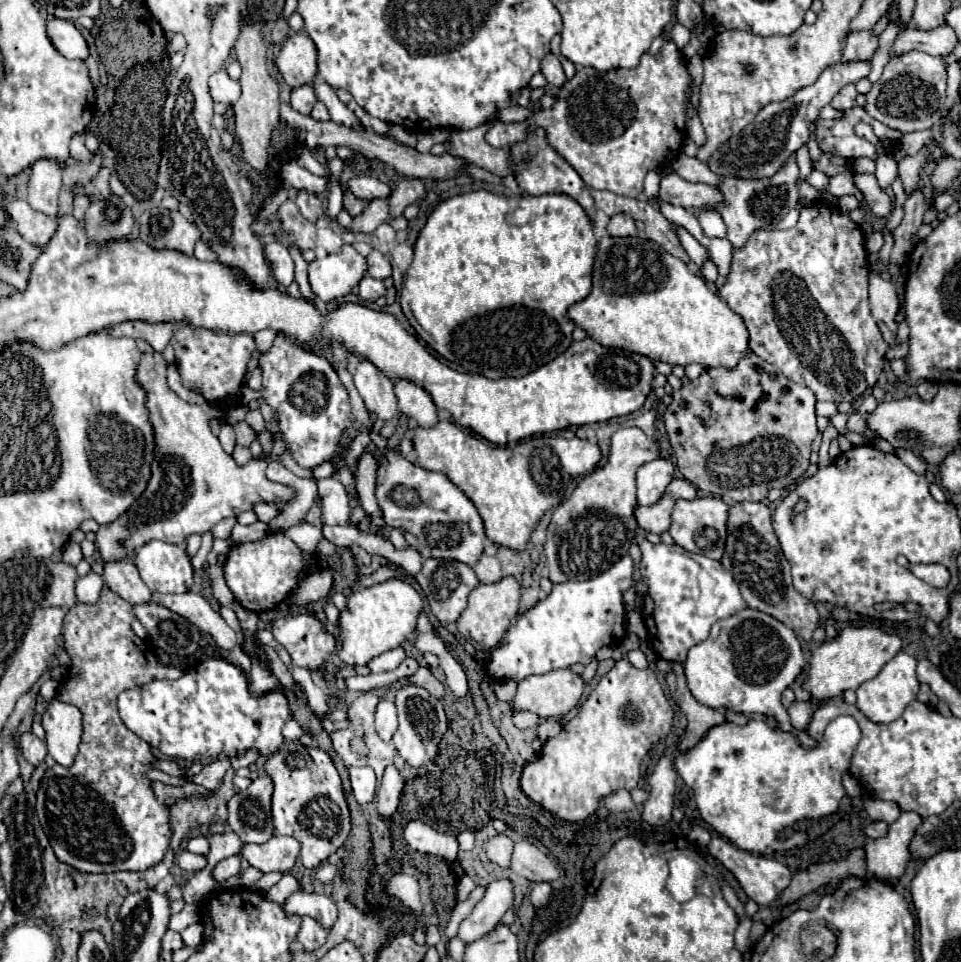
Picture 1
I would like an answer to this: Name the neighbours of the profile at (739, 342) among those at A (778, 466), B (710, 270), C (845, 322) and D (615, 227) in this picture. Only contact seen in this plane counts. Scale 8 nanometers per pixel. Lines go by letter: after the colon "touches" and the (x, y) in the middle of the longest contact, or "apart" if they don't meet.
A: touches (731, 368)
B: touches (704, 279)
C: touches (738, 314)
D: touches (622, 236)

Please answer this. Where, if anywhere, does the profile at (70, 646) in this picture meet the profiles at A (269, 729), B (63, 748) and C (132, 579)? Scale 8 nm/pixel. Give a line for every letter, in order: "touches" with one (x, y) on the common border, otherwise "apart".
A: touches (132, 688)
B: touches (81, 732)
C: touches (120, 596)

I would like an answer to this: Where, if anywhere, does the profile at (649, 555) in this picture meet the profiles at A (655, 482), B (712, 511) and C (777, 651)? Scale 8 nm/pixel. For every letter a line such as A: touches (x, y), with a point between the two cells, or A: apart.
A: apart
B: touches (695, 553)
C: touches (693, 646)

